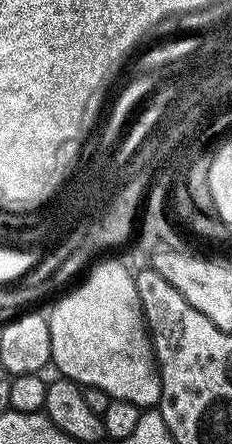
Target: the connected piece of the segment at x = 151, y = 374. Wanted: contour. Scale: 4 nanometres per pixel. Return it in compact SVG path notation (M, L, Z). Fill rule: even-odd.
M120 261L98 264L93 264L84 277L88 278L77 289L69 288L64 294L69 293L53 307L52 313L47 314L52 344L51 364L57 365L67 380L75 381L81 387L93 385L117 401L129 401L141 407L155 406L160 399L160 374L142 316L133 270L128 270Z

